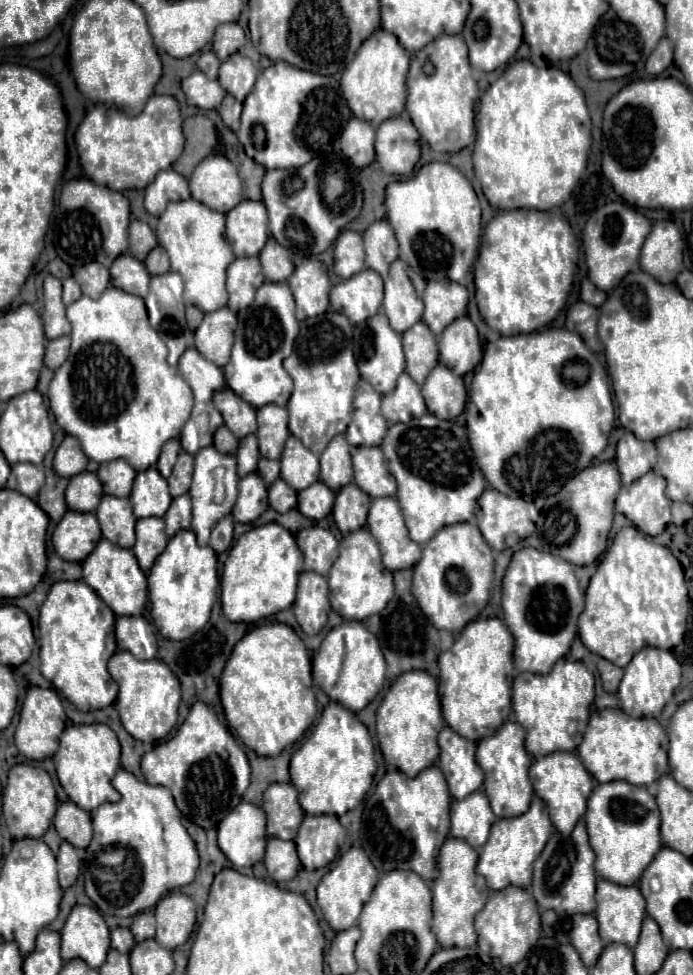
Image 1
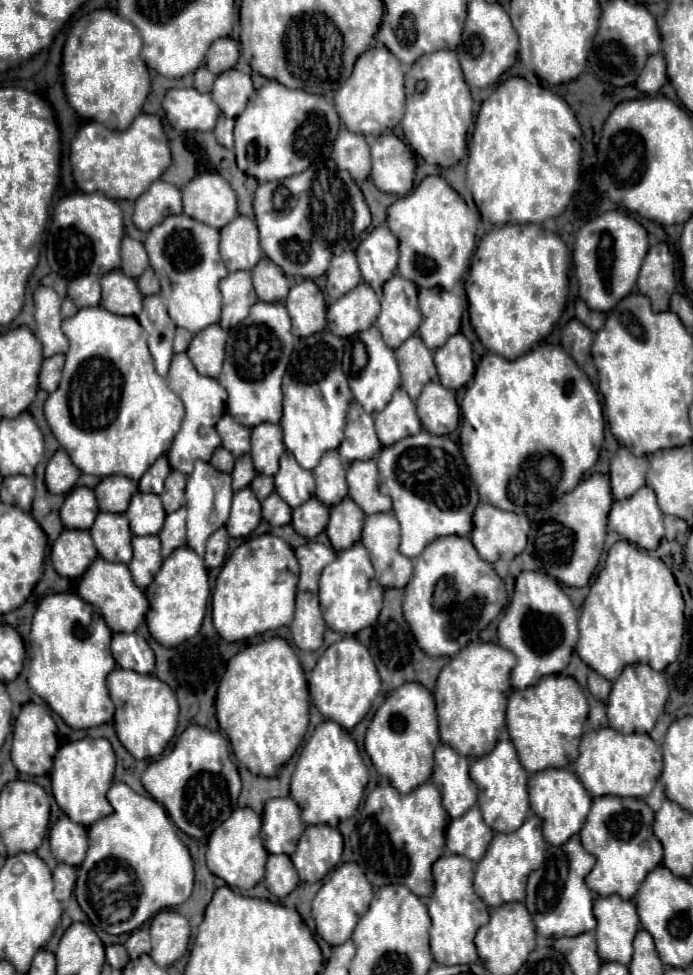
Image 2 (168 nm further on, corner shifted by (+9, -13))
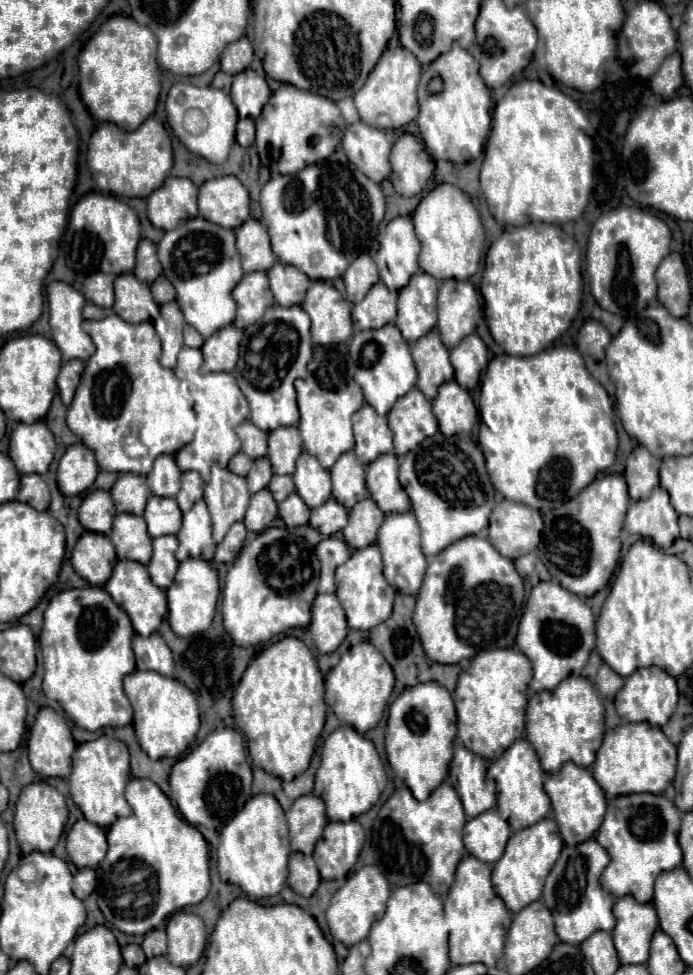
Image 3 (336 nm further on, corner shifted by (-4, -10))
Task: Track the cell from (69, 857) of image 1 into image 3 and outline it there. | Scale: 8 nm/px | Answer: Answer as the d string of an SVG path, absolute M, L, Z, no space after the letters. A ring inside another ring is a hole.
M80 868L72 878L72 894L80 900L86 900L88 894L94 890L94 870L92 868Z

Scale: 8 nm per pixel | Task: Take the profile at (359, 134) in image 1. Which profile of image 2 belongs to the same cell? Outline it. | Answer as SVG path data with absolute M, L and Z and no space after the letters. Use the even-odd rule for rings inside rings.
M345 127L337 135L331 157L339 169L349 171L355 183L363 183L371 173L371 155L369 155L369 145L365 137L359 133L347 131Z

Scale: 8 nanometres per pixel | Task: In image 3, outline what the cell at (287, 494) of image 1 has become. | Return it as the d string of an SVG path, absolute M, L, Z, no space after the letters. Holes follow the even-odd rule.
M292 492L292 496L288 496L284 502L278 504L278 512L288 528L308 524L310 508L304 504L304 500L296 492Z

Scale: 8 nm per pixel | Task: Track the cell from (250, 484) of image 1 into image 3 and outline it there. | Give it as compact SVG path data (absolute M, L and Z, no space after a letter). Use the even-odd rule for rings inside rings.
M268 488L264 492L256 492L250 496L250 504L244 516L244 526L252 532L262 532L270 526L270 522L276 518L276 502Z

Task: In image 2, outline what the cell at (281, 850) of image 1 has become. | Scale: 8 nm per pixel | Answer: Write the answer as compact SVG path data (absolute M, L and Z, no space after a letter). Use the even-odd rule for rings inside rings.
M269 855L263 883L273 895L287 897L299 885L299 875L287 855Z

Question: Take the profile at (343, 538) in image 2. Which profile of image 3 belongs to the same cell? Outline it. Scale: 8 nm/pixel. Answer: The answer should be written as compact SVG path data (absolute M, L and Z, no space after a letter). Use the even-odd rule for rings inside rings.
M370 498L360 500L360 504L356 504L356 508L348 512L348 524L342 530L346 544L354 550L374 544L382 520L384 520L384 514L380 512L374 500Z

